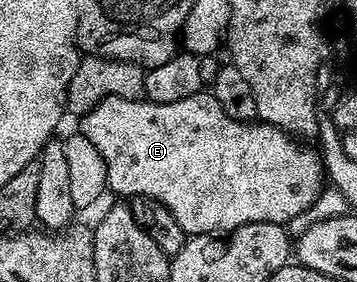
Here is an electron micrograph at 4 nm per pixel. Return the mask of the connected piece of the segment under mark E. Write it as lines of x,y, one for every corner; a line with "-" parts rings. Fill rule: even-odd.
197,94
190,98
182,98
182,102
162,102
161,104
147,98
131,100
111,96
98,102
98,106
94,106
94,110
90,110
87,116
83,117
82,124
84,124
83,136
90,138
90,142
94,142
98,154
102,154
102,158
106,162
107,191
109,193
117,192
120,195
117,197
120,198
145,196
162,202
162,206
166,206
166,210
170,210
170,214
174,214
174,222
178,222
178,226
182,226
184,235
188,238
233,232
238,226
246,226
254,222
287,225
295,216
306,211
326,187
326,169
317,153
315,156
310,149
303,148
300,145
303,143
299,139
289,136
280,128
263,122
245,122
230,118
226,114
226,110
222,110
222,106
218,106
218,102
211,94

